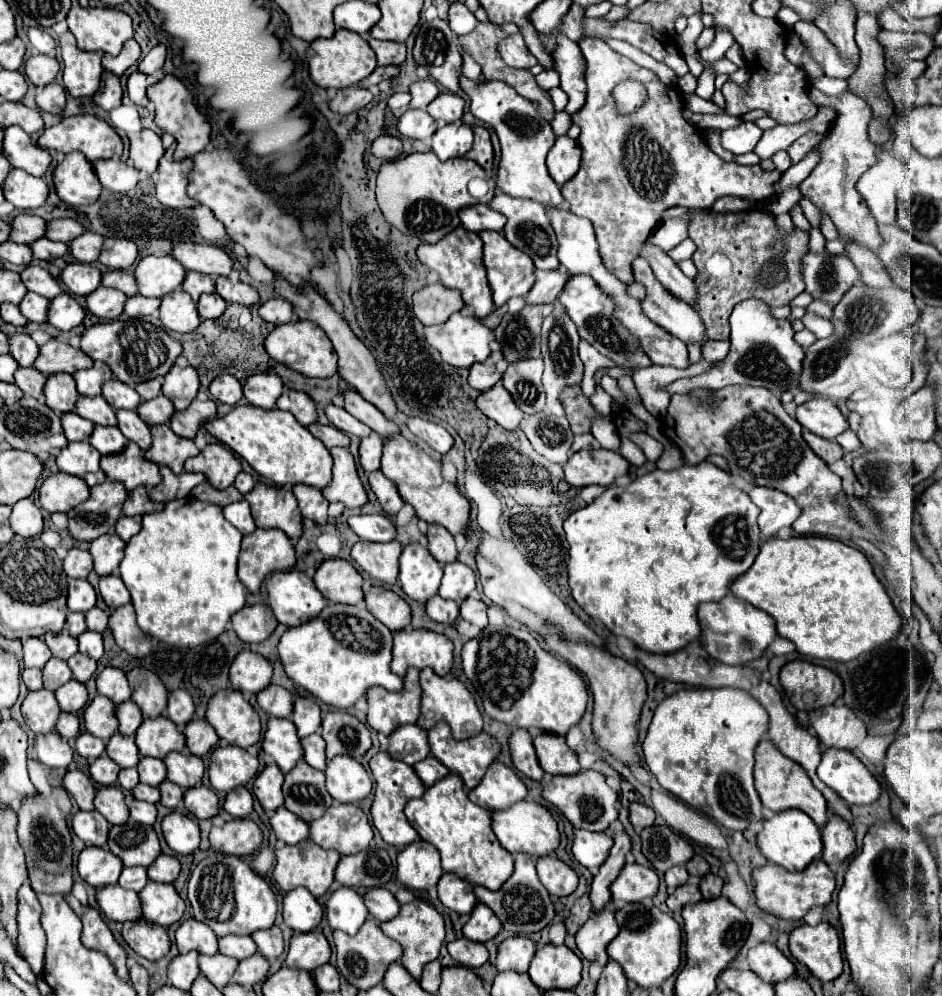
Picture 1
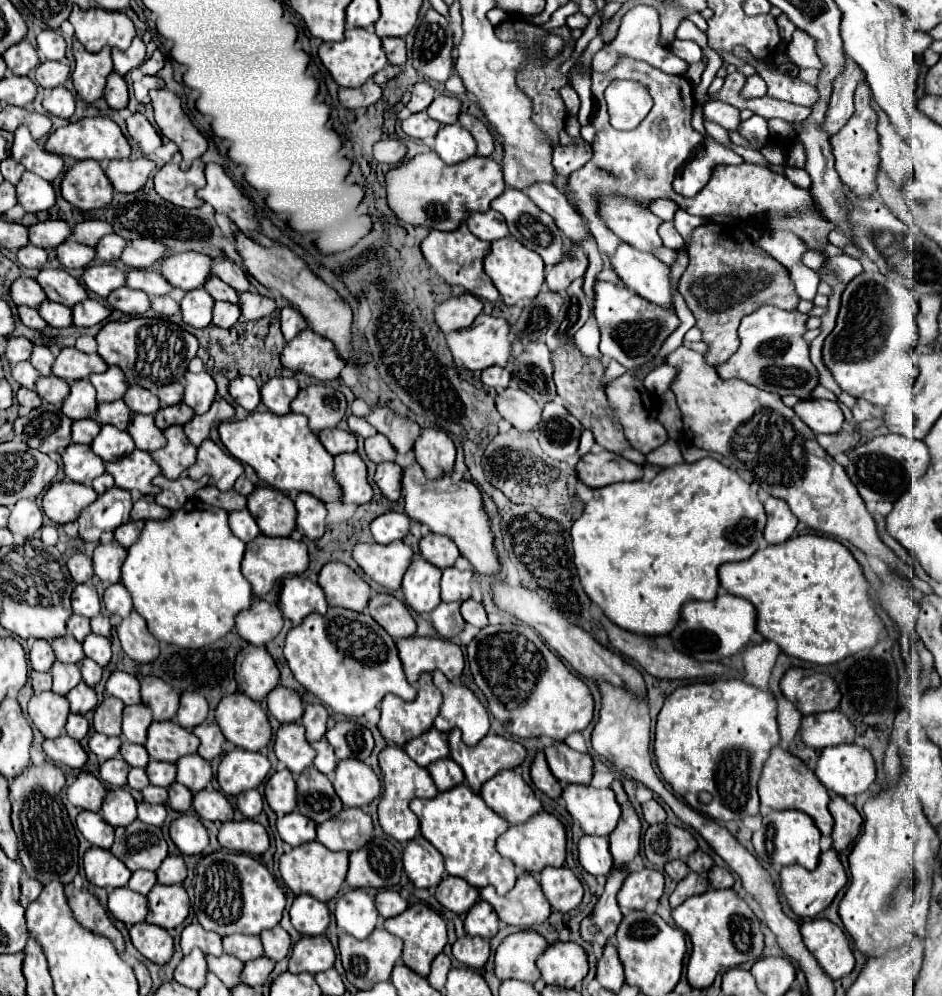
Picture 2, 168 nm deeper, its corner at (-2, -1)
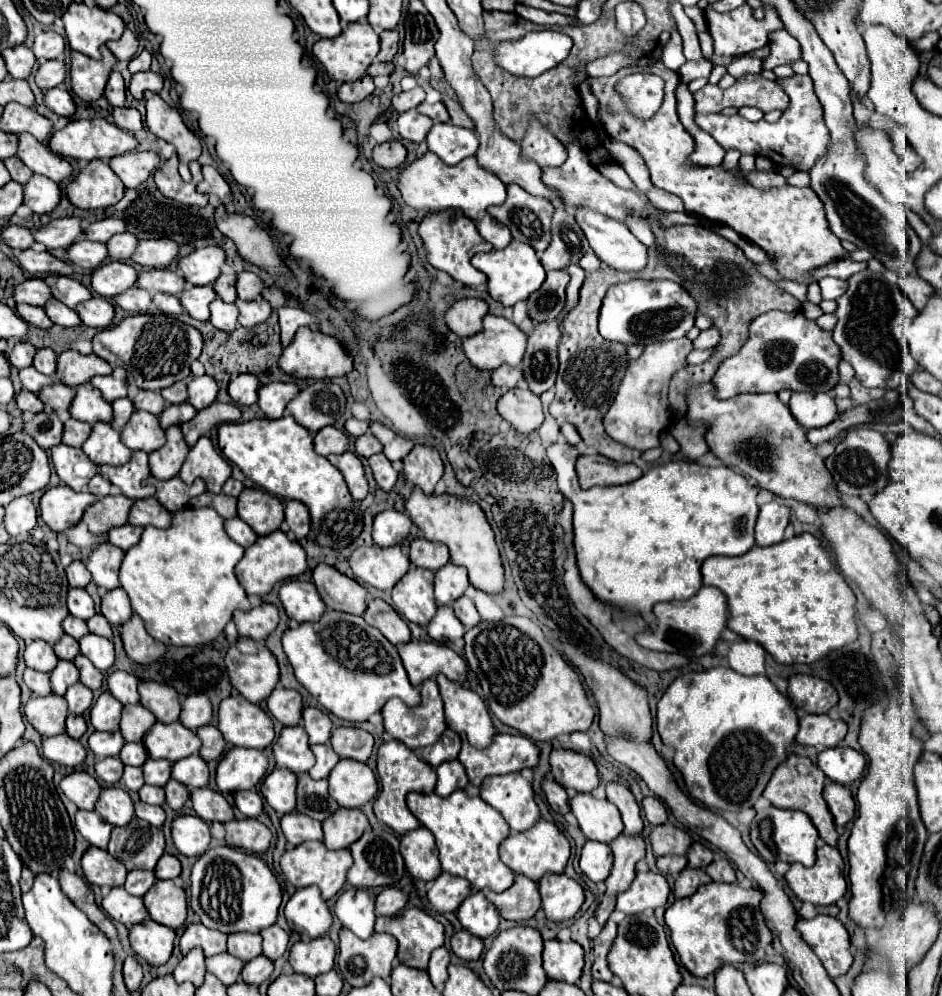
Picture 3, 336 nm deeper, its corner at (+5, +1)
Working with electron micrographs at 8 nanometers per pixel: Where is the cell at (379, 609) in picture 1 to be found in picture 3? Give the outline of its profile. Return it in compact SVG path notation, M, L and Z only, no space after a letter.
M374 598L368 602L366 612L364 612L364 620L378 628L392 644L404 644L410 640L410 628L404 622L404 618L384 600Z

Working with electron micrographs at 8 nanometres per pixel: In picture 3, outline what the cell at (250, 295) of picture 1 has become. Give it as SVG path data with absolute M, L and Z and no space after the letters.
M256 298L256 300L236 300L236 306L238 306L238 322L244 326L244 328L252 328L256 324L262 324L268 320L270 316L270 302L266 302L264 298Z

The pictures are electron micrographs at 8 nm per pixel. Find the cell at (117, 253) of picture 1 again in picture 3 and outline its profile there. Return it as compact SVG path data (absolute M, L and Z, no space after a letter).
M170 238L158 240L140 240L132 262L144 268L166 268L178 256L178 244Z

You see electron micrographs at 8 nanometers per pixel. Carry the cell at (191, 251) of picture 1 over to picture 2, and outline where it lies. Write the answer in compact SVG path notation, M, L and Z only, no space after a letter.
M215 258L215 276L219 276L223 282L231 284L237 292L247 292L251 288L251 282L243 268L239 268L235 262L227 258Z

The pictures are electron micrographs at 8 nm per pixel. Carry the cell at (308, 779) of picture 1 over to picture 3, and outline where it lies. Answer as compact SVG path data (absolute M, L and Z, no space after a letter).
M308 774L298 778L298 812L322 822L336 812L336 808L336 800L332 800L328 794L328 780L312 780Z

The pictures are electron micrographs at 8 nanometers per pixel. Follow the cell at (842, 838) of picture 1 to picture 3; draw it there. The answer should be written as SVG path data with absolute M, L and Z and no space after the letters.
M826 780L824 800L826 800L826 804L828 804L828 808L830 808L832 816L834 816L836 826L844 828L848 822L852 822L856 804L854 804L854 798L852 798L852 794L850 794L850 790L846 786Z

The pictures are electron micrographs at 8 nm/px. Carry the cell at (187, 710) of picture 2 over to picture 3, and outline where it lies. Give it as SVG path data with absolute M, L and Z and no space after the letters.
M190 694L182 702L182 712L180 712L180 722L196 732L200 726L208 724L212 718L212 704L204 694Z

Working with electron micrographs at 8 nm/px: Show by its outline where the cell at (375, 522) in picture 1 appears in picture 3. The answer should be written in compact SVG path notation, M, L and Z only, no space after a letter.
M396 510L380 512L374 518L372 540L374 540L374 544L384 546L384 548L400 544L408 536L410 526L412 526L412 522L402 512L396 512Z

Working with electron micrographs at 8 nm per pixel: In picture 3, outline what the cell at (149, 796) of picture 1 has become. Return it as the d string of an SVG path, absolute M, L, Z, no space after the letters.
M144 784L138 794L140 794L140 800L146 804L164 804L164 788L160 786Z

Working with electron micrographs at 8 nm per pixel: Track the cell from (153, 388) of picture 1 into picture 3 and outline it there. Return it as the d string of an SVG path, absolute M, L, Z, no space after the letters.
M176 382L176 384L160 390L160 394L164 396L164 400L168 404L182 404L188 398L188 394L186 394L186 382Z

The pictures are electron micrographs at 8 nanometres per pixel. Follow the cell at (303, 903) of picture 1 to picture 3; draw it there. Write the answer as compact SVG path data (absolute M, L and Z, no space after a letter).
M314 886L296 890L284 908L288 926L304 938L324 936L332 924L332 912Z

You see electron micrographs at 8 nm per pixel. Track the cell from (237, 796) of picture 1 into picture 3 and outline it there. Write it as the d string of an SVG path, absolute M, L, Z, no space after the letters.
M256 790L236 792L234 794L234 804L248 818L256 818L262 812L262 798L260 798L260 794Z

